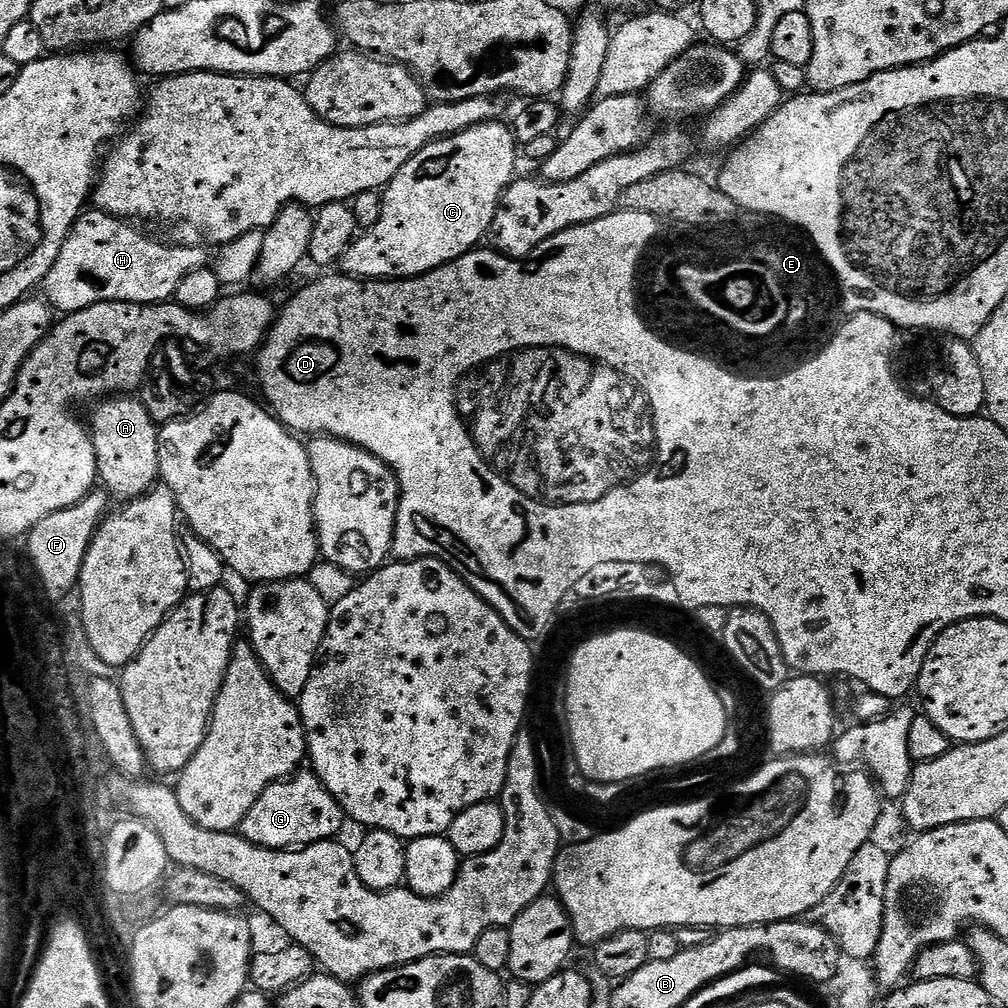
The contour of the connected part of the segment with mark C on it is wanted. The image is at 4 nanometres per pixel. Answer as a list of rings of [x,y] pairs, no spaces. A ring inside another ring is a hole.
[[[499,119],[488,120],[485,124],[470,126],[470,130],[462,130],[445,140],[436,140],[432,144],[427,144],[422,150],[418,150],[418,154],[414,154],[414,158],[410,158],[410,162],[406,162],[406,166],[402,166],[402,170],[398,170],[398,174],[394,174],[394,178],[388,183],[388,187],[383,189],[382,214],[378,218],[378,222],[374,227],[361,231],[346,250],[342,261],[343,275],[357,280],[411,280],[413,276],[425,276],[428,272],[433,272],[435,268],[441,268],[442,265],[454,262],[465,256],[467,252],[473,251],[479,245],[476,243],[483,236],[485,239],[491,233],[492,223],[496,217],[502,194],[517,175],[516,152],[518,156],[518,145],[511,127],[507,123],[500,123]]]

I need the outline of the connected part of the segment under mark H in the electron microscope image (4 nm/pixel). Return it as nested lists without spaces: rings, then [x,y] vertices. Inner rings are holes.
[[[99,210],[85,211],[70,230],[58,262],[54,264],[50,274],[46,274],[42,285],[43,299],[60,314],[81,312],[102,302],[163,304],[175,297],[180,283],[186,277],[209,263],[207,254],[200,248],[191,248],[188,244],[172,244],[167,248],[162,241],[155,240],[136,228],[139,227],[135,223],[120,220],[117,216]]]

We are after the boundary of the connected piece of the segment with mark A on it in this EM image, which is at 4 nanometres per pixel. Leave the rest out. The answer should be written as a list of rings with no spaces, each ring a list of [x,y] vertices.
[[[108,398],[95,405],[96,413],[90,420],[90,435],[96,451],[96,471],[98,480],[113,497],[120,502],[131,502],[152,491],[158,480],[160,463],[158,462],[158,425],[143,404],[136,398]]]

